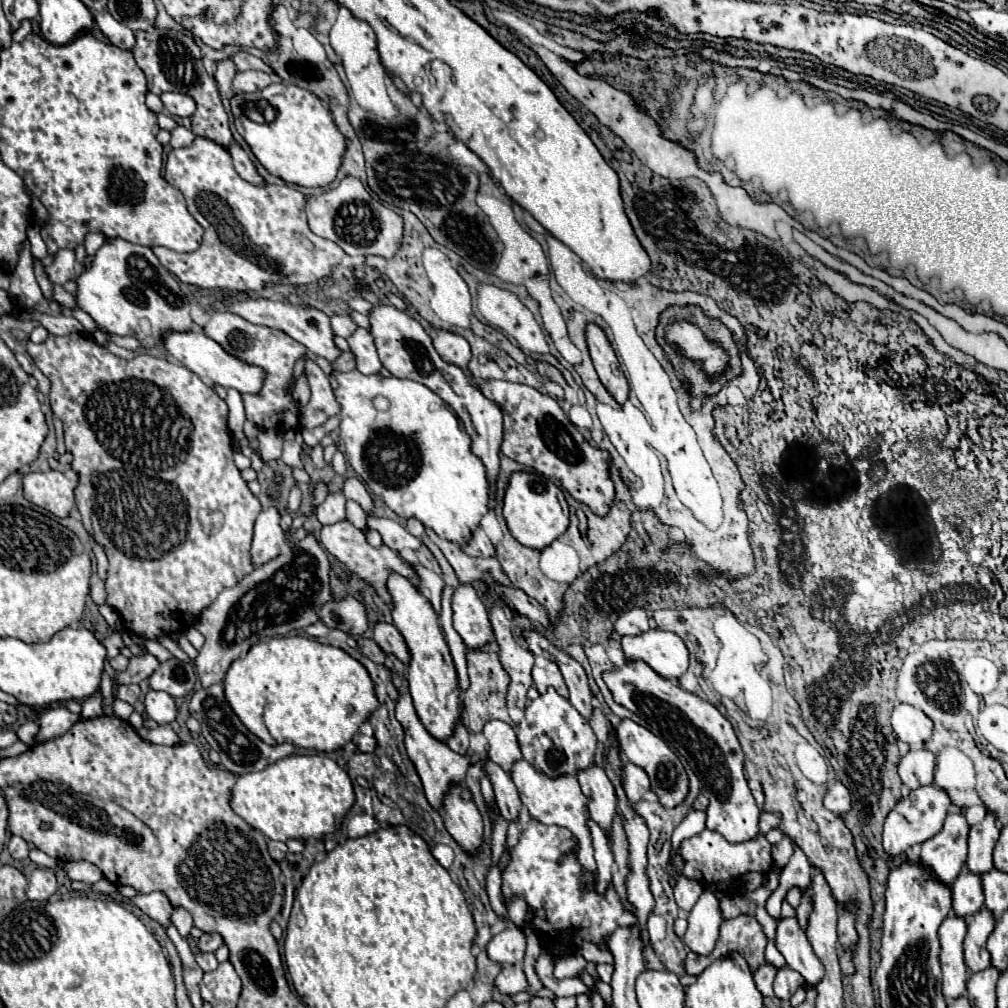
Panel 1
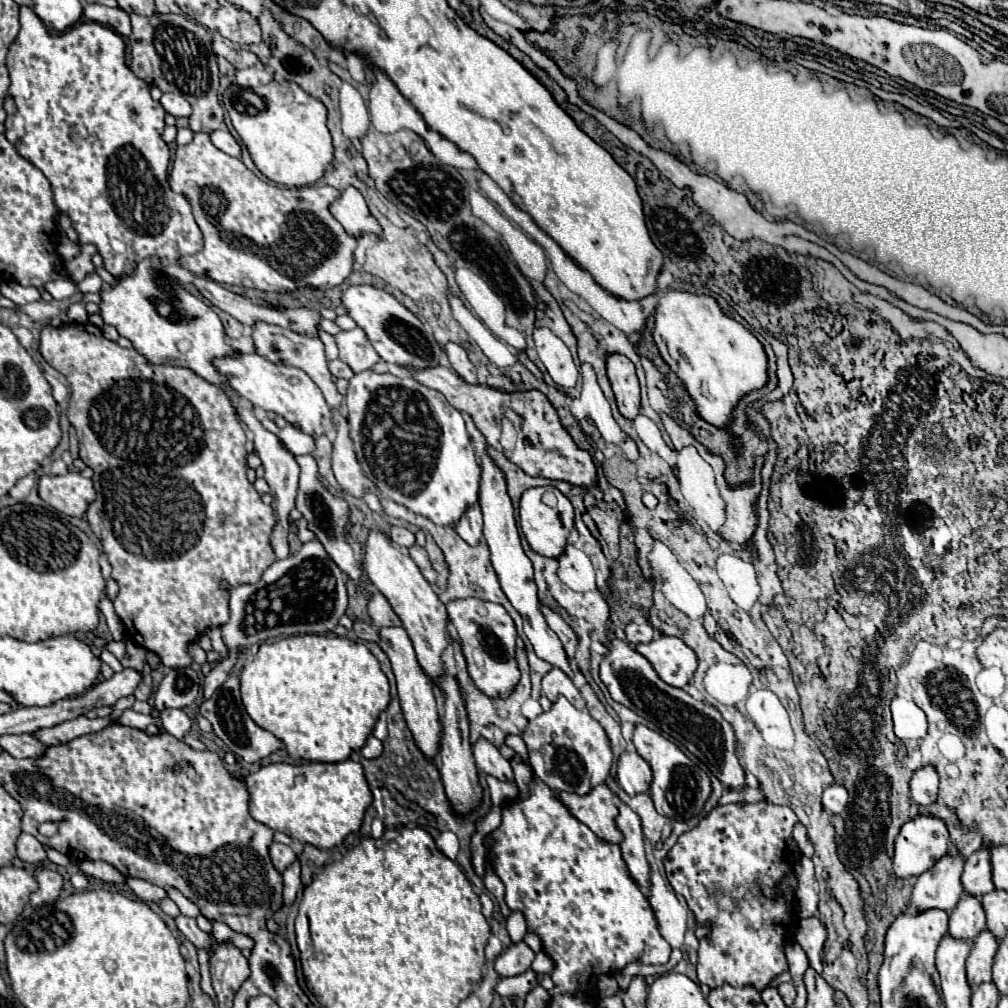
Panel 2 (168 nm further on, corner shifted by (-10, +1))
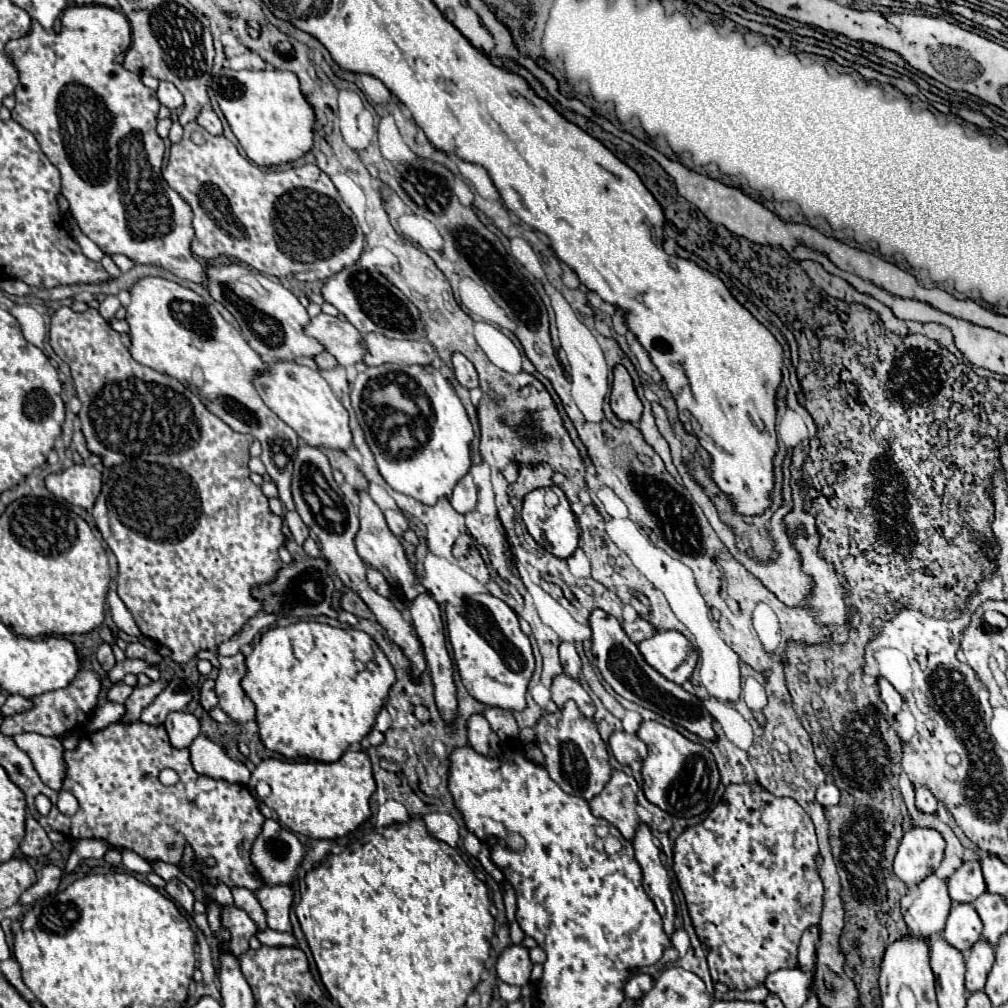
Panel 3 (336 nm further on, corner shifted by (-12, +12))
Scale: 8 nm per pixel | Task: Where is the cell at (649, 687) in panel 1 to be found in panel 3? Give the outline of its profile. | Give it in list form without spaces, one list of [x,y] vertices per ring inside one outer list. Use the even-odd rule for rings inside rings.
[[[594,609],[590,613],[590,629],[592,629],[592,655],[594,655],[594,665],[598,667],[598,671],[602,673],[604,681],[624,699],[642,705],[662,717],[666,717],[668,721],[686,727],[690,733],[700,735],[702,739],[710,739],[714,741],[714,729],[712,729],[712,715],[704,709],[704,705],[700,703],[700,699],[696,695],[686,693],[680,685],[668,681],[666,677],[662,677],[656,669],[652,669],[644,657],[640,655],[636,643],[632,643],[628,639],[628,635],[624,633],[624,629],[620,627],[618,619],[608,615],[602,609]]]

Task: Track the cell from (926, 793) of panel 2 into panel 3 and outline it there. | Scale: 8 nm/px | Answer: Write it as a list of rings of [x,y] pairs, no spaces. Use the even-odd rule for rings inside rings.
[[[926,787],[916,789],[916,809],[918,811],[932,815],[932,813],[936,813],[936,805],[938,805],[936,797]]]

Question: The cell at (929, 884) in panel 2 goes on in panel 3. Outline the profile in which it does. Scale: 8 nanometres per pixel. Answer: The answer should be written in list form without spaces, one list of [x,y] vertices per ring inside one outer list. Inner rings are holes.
[[[934,875],[902,897],[902,915],[908,931],[916,939],[930,941],[932,935],[938,935],[944,929],[948,911],[950,897],[946,881]]]

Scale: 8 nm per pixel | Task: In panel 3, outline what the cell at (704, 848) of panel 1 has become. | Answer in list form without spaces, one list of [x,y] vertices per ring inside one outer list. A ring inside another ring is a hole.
[[[728,785],[728,789],[724,791],[722,801],[710,811],[710,815],[698,823],[696,827],[688,827],[678,839],[676,839],[676,847],[674,847],[674,871],[680,883],[680,889],[686,897],[686,905],[696,929],[696,935],[700,939],[700,943],[708,949],[708,965],[710,965],[710,975],[714,981],[724,983],[728,989],[738,989],[738,991],[746,991],[752,989],[760,983],[764,983],[764,977],[768,973],[772,973],[772,969],[794,969],[798,967],[798,943],[800,937],[806,929],[810,929],[812,925],[820,925],[820,915],[822,915],[822,881],[818,877],[818,869],[816,869],[816,857],[818,857],[818,843],[816,843],[816,833],[814,833],[814,825],[812,819],[808,817],[808,813],[790,797],[776,797],[760,787],[754,785]]]

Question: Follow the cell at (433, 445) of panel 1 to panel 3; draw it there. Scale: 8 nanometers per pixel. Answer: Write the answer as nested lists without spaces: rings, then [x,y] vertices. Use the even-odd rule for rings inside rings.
[[[432,365],[368,367],[362,373],[358,373],[352,385],[352,407],[366,433],[368,445],[372,445],[372,453],[376,453],[380,473],[394,491],[400,491],[426,505],[432,505],[432,501],[448,497],[456,481],[468,473],[470,441],[474,437],[474,431],[464,405],[460,403],[456,391],[450,387],[440,369]]]

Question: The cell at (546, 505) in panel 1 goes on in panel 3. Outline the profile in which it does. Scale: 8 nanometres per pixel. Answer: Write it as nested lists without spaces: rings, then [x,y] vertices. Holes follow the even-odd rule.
[[[545,488],[530,491],[524,497],[522,521],[538,545],[558,559],[568,559],[578,547],[578,525],[572,511],[558,513],[544,505]]]

